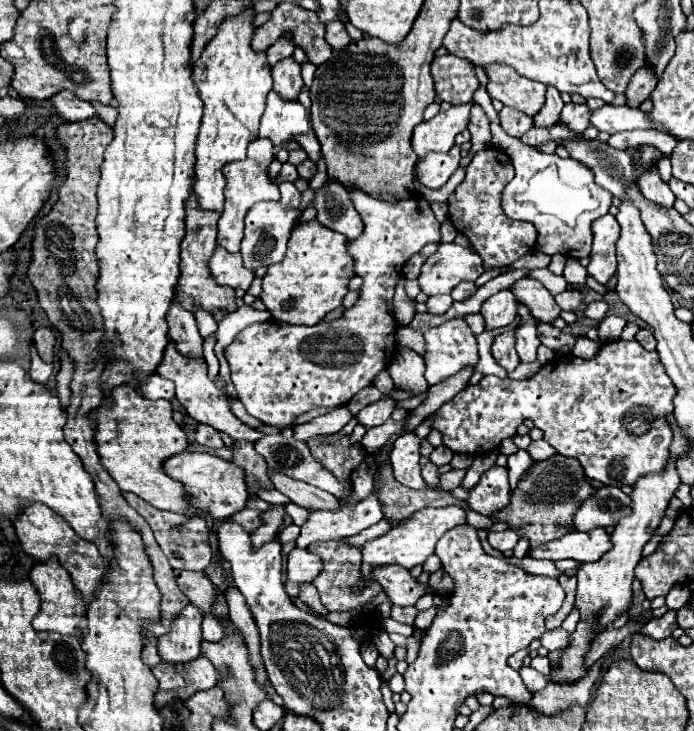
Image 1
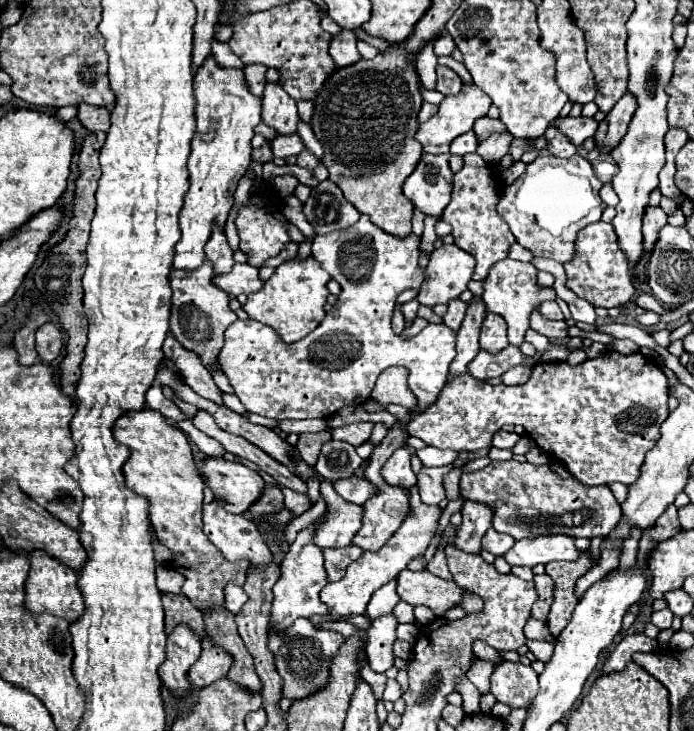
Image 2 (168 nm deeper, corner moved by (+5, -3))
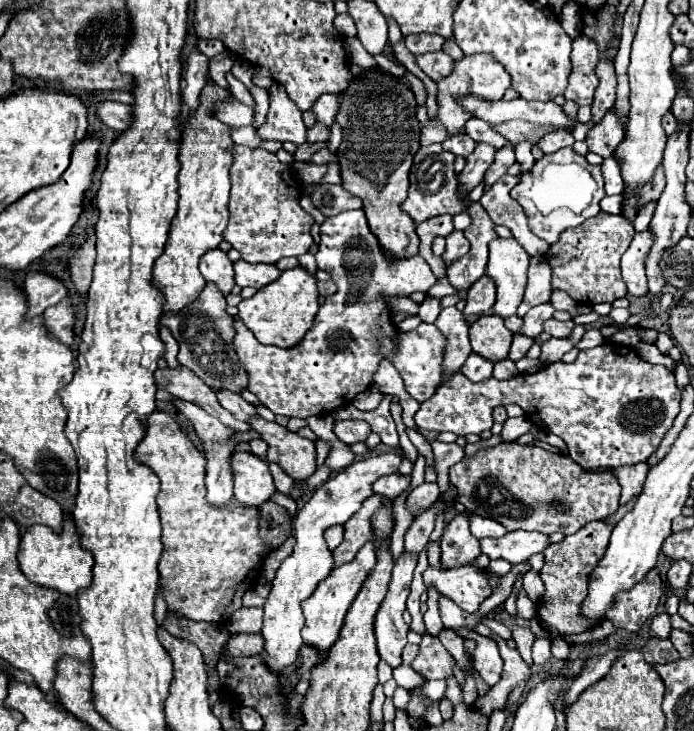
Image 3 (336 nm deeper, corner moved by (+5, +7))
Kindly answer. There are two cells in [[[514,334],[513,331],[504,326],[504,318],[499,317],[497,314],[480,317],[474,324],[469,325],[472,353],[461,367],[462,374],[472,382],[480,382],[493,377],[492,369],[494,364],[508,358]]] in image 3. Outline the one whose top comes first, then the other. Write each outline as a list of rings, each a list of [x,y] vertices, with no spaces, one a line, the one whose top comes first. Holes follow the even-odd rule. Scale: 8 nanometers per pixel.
[[[499,315],[480,317],[469,325],[472,353],[488,359],[492,364],[498,363],[508,358],[514,334],[504,326],[504,318]]]
[[[471,353],[464,365],[461,367],[461,372],[466,376],[469,381],[480,382],[489,377],[493,377],[492,369],[494,364],[484,357],[480,357],[478,354]]]

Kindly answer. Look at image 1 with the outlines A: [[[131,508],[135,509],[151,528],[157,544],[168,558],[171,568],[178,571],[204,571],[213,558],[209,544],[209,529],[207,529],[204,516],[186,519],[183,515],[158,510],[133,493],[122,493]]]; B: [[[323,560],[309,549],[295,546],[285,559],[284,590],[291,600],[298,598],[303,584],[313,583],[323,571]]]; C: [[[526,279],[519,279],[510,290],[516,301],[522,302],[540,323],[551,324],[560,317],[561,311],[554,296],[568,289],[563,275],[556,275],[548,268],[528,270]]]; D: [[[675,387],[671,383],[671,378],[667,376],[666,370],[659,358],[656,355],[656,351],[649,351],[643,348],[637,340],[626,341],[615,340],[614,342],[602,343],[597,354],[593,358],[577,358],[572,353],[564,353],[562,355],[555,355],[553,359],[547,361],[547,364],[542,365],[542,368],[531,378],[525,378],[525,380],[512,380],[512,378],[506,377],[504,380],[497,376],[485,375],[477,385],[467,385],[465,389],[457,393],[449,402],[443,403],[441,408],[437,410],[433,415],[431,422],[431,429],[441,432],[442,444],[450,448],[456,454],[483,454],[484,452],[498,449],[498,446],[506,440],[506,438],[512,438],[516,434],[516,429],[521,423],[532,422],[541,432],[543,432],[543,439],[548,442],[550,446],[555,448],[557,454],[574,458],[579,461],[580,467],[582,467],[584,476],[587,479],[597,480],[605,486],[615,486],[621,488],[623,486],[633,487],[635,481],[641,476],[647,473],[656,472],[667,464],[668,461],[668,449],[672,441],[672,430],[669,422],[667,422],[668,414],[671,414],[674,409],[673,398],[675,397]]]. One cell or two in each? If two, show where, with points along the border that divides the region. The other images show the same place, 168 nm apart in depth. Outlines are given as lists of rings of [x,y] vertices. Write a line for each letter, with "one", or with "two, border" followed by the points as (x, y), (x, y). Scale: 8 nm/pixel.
A: one
B: one
C: two, border (527, 278), (533, 278), (539, 282), (553, 297)
D: one

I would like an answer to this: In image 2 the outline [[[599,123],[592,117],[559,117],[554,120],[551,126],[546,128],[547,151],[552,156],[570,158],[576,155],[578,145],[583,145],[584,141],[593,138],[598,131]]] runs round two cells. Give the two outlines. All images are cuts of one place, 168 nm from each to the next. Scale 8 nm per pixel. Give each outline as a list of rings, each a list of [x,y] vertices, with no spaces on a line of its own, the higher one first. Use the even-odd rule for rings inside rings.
[[[559,117],[559,119],[553,121],[553,126],[562,134],[566,135],[570,139],[574,146],[583,145],[584,141],[589,138],[593,138],[598,131],[599,123],[592,117]]]
[[[548,126],[544,136],[546,136],[547,144],[549,144],[547,151],[550,152],[552,156],[570,158],[576,155],[578,147],[574,146],[570,139],[562,134],[562,131],[556,129],[555,126]]]

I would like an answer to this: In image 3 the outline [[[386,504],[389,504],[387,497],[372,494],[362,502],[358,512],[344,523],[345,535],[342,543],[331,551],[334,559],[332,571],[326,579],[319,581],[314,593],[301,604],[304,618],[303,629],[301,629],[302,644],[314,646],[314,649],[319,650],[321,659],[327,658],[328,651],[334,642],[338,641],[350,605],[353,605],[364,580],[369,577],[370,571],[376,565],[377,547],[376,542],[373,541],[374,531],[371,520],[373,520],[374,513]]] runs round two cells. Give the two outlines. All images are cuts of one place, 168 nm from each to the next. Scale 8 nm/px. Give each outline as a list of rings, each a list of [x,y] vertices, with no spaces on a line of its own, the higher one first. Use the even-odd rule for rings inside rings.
[[[372,494],[366,501],[362,502],[358,512],[354,513],[350,520],[344,523],[345,535],[342,543],[334,551],[331,551],[334,559],[333,568],[353,561],[360,548],[367,541],[373,540],[374,531],[371,520],[373,520],[374,513],[386,504],[389,504],[387,497]]]
[[[373,540],[367,541],[360,548],[353,561],[332,568],[328,577],[319,581],[314,593],[302,602],[301,609],[304,618],[303,629],[301,629],[302,644],[314,646],[314,649],[319,650],[321,659],[327,658],[328,651],[334,645],[334,642],[338,641],[350,605],[353,605],[354,599],[356,599],[362,584],[364,584],[364,580],[369,577],[370,571],[376,565],[376,556],[376,542]]]

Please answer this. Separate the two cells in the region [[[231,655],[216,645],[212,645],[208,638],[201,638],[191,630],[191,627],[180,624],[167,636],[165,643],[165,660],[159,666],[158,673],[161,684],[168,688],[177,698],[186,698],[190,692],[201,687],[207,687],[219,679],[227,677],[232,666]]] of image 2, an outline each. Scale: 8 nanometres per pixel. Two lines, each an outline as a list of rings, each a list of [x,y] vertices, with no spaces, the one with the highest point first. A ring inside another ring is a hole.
[[[185,624],[177,625],[167,636],[165,660],[159,666],[158,673],[161,684],[177,698],[186,698],[192,691],[187,673],[200,658],[202,640]]]
[[[203,638],[201,648],[200,658],[190,667],[187,673],[189,686],[193,690],[207,687],[211,683],[227,677],[233,662],[228,652],[216,647],[216,645],[212,645],[208,638]]]

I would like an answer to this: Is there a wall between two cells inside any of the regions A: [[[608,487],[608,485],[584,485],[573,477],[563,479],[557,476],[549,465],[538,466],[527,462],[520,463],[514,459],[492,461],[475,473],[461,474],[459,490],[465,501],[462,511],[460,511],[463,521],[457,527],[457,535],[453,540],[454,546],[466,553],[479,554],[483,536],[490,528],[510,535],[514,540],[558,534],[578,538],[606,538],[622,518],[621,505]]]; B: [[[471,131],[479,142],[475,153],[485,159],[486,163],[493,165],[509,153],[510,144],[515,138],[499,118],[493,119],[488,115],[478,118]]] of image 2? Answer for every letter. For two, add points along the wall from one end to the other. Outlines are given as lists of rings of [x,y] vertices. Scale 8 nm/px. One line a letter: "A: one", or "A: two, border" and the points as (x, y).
A: two, border (465, 500), (470, 499), (490, 505), (494, 510), (492, 527)
B: two, border (507, 130), (496, 131), (479, 142)

